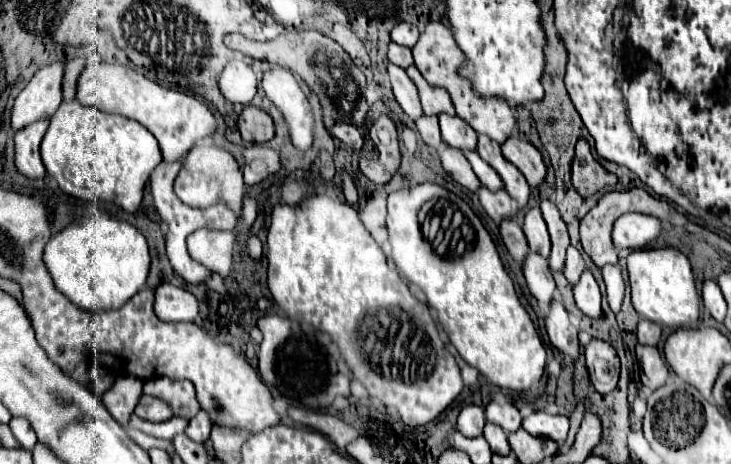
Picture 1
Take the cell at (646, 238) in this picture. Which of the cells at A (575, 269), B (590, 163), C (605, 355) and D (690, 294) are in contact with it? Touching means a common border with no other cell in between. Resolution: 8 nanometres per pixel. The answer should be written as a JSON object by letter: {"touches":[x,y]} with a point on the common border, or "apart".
{"A":"apart","B":"apart","C":"apart","D":{"touches":[640,248]}}

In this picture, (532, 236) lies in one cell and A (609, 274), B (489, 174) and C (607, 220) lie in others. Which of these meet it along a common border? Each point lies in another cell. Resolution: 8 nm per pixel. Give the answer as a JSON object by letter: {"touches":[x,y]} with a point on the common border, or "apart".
{"A":"apart","B":"apart","C":"apart"}

